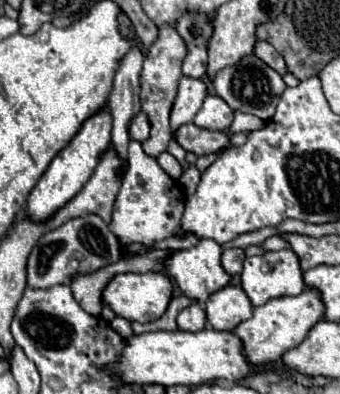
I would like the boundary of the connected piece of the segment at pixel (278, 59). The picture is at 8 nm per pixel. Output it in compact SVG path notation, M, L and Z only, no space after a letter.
M256 41L254 53L256 53L256 57L262 57L262 61L266 61L266 65L274 65L274 69L278 69L278 73L284 75L284 73L288 71L282 55L280 55L270 43L266 43L266 41Z

